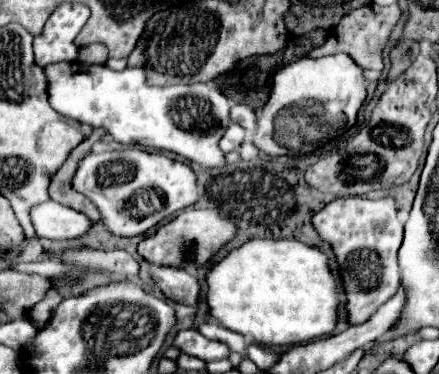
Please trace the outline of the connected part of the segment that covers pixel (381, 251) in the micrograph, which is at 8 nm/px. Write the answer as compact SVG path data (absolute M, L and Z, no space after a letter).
M391 196L379 200L335 198L313 214L313 228L321 240L331 246L339 262L339 276L345 284L345 320L353 324L365 322L383 302L399 288L397 250L403 240L403 224L397 216L397 204Z

